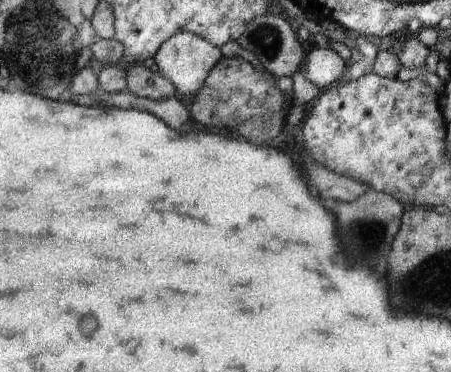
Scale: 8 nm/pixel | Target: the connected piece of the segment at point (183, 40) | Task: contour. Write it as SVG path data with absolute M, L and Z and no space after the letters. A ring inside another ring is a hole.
M188 31L174 34L168 38L153 56L155 69L174 84L179 97L185 101L188 101L190 96L194 96L200 90L208 73L222 57L219 47L215 47L211 42Z

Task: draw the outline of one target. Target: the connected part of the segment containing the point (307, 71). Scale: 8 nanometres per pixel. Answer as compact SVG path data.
M314 48L304 62L304 76L316 88L325 90L340 80L349 62L342 59L337 52L328 49Z

